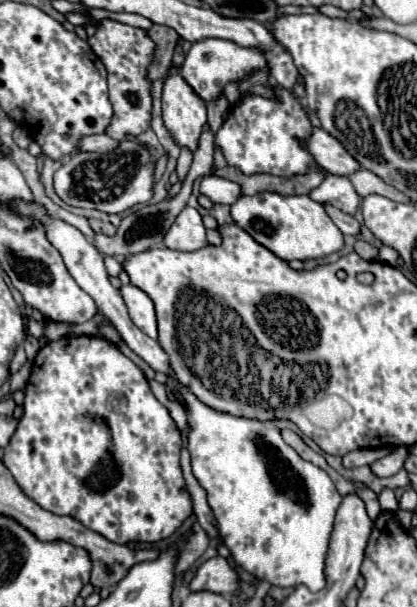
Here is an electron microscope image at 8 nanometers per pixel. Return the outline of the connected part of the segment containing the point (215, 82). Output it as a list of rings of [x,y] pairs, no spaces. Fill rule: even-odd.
[[[205,38],[199,40],[191,46],[191,50],[185,56],[185,62],[181,66],[181,74],[187,80],[187,84],[205,100],[217,98],[217,94],[225,88],[227,82],[237,82],[241,94],[251,92],[251,94],[263,94],[263,96],[273,96],[273,92],[267,88],[269,72],[265,68],[267,60],[265,54],[259,50],[247,50],[241,46],[235,46],[235,42],[219,40],[219,38]],[[243,74],[251,74],[249,80],[241,80]]]

